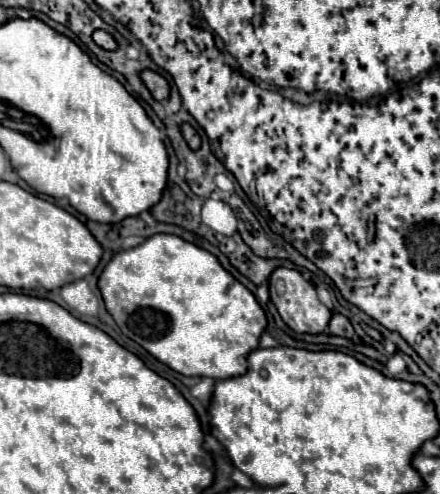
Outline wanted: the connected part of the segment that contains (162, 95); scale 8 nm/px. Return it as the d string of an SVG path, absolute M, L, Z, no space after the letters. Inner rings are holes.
M143 71L141 79L143 79L143 83L147 85L147 89L151 91L151 95L157 101L165 101L169 97L169 83L159 73L155 73L155 71Z

